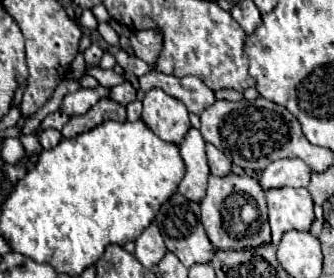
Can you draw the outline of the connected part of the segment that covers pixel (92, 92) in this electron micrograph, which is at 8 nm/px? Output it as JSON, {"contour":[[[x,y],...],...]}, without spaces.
{"contour":[[[97,85],[95,89],[83,89],[83,87],[81,87],[81,89],[65,95],[61,109],[63,109],[69,117],[83,115],[83,113],[87,113],[87,111],[89,111],[99,99],[103,99],[103,97],[109,97],[109,89],[103,87],[103,85]]]}

